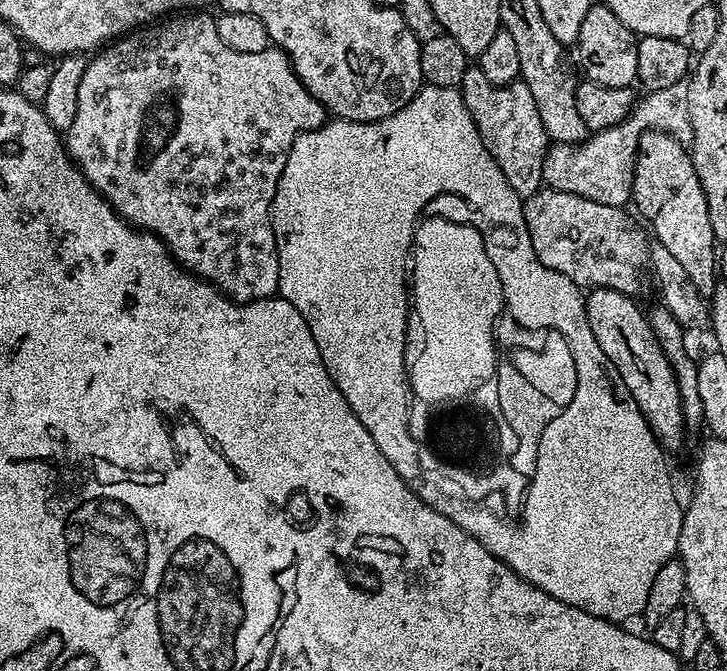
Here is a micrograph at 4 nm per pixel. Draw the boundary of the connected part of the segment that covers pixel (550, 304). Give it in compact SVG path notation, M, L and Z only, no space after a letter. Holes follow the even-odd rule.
M429 84L421 87L415 98L406 106L402 106L402 110L398 110L390 118L377 120L375 124L359 124L353 120L332 118L325 122L321 128L302 133L292 143L292 148L286 158L286 166L282 170L282 178L276 187L272 203L272 229L278 254L278 295L280 299L290 302L290 306L294 306L294 310L298 310L298 314L302 314L302 318L306 318L306 326L310 326L310 334L314 334L314 342L318 342L318 354L322 354L322 362L326 366L330 378L342 390L342 394L346 398L350 410L354 410L358 422L362 422L362 426L366 426L366 430L370 430L370 438L374 438L374 443L386 458L386 462L390 462L390 466L394 466L394 470L404 479L404 483L416 493L416 496L422 498L422 502L426 502L438 514L452 520L454 526L461 528L483 548L490 550L490 554L494 554L494 558L498 558L503 564L508 564L512 568L519 569L521 567L520 573L526 582L530 582L536 588L546 590L546 594L558 598L558 602L566 602L566 606L586 610L586 614L594 614L603 620L612 621L613 624L623 625L628 622L624 620L632 620L635 616L637 619L643 613L646 598L650 598L650 585L654 582L654 574L658 574L658 570L662 570L662 566L666 566L666 562L677 555L680 546L684 508L676 501L676 492L672 489L672 476L668 473L667 462L664 461L665 449L662 447L661 441L657 440L656 435L650 430L646 420L642 418L640 407L634 402L634 398L626 395L624 385L618 382L615 375L610 374L608 359L602 354L602 346L598 346L598 342L594 338L594 330L590 330L590 322L586 318L585 293L574 282L570 282L570 278L566 278L566 274L558 274L558 270L550 270L550 266L542 266L542 262L534 254L530 242L530 230L526 230L524 200L516 193L514 186L510 186L506 174L502 174L502 170L496 159L490 154L490 150L486 150L486 146L478 134L478 126L474 122L470 110L466 110L464 98L458 94L457 89L439 88ZM441 189L446 191L451 189L452 192L464 192L464 196L472 196L472 200L476 200L476 204L480 204L480 212L484 212L484 216L488 216L490 234L484 234L484 230L476 230L476 226L472 222L472 214L464 214L464 212L460 212L462 208L456 208L456 206L448 206L438 216L432 216L430 220L420 222L418 232L414 232L412 254L410 254L410 272L404 272L403 290L400 289L400 276L396 276L396 284L376 284L376 306L368 306L370 268L376 268L376 262L382 262L382 214L386 214L382 210L386 210L388 204L390 206L396 204L396 194L402 194L402 190L440 192ZM432 220L444 220L444 224L456 224L456 228L472 228L472 232L476 232L476 236L480 236L480 248L484 248L484 256L488 256L488 264L492 264L492 272L498 272L498 278L504 282L504 288L515 316L519 317L520 321L526 325L553 324L554 329L563 334L570 342L570 350L574 350L578 361L578 403L571 404L567 408L567 412L560 415L560 420L556 420L556 424L552 424L552 428L548 428L547 434L544 435L544 448L540 448L540 464L538 470L534 470L532 479L532 496L528 496L526 502L524 528L516 528L516 532L511 532L511 534L508 533L508 528L504 528L504 524L496 524L496 520L492 520L492 516L488 516L488 512L476 512L476 508L460 508L460 504L448 504L448 500L444 500L444 496L440 496L440 492L432 492L432 484L424 484L424 480L420 480L420 468L416 468L416 449L413 452L404 452L404 458L398 460L398 456L390 448L390 442L386 440L392 436L390 414L386 412L386 404L390 402L394 406L402 398L404 390L410 396L420 396L420 392L416 392L416 384L412 384L412 374L402 372L401 364L390 349L388 328L406 330L406 328L400 328L406 324L410 328L415 328L412 316L416 316L416 236L420 236L420 228L424 228L424 224L432 224Z

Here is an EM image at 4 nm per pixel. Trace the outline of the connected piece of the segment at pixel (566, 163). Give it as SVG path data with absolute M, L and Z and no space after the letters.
M687 79L665 89L645 93L644 96L637 101L628 118L589 135L583 144L553 143L543 159L544 184L562 193L577 194L602 205L625 207L631 201L633 166L645 132L671 132L674 140L684 147L689 147L693 140Z

